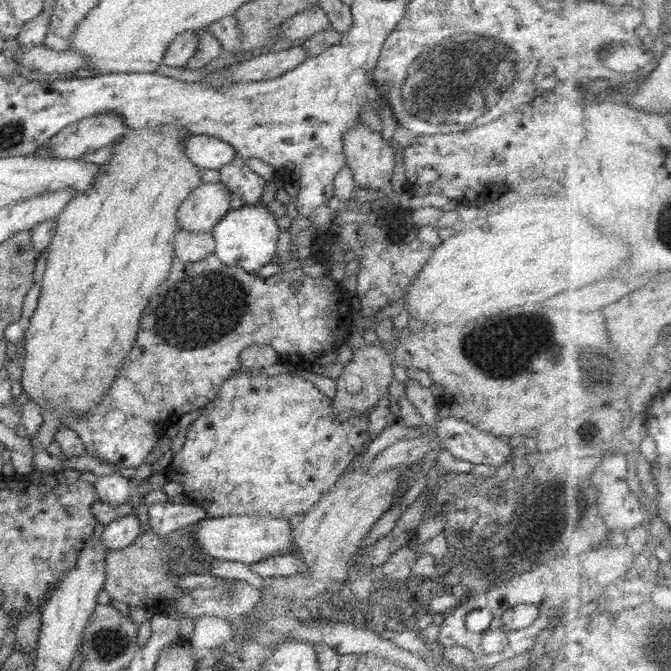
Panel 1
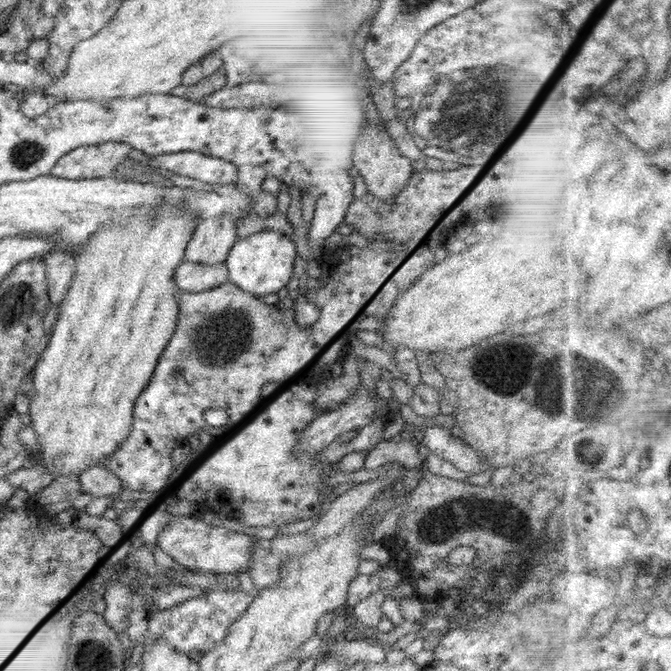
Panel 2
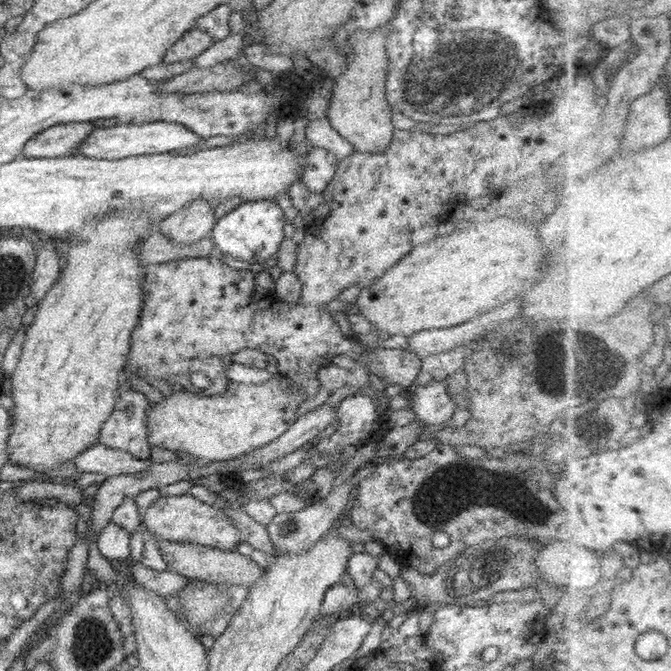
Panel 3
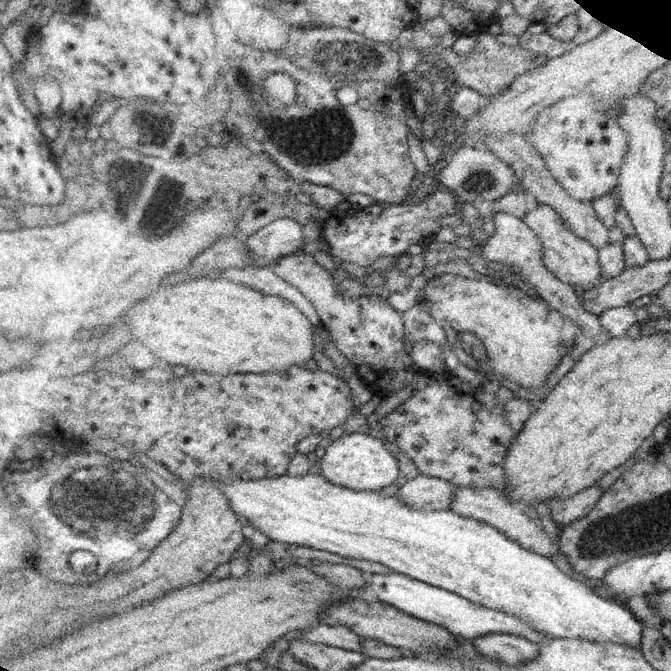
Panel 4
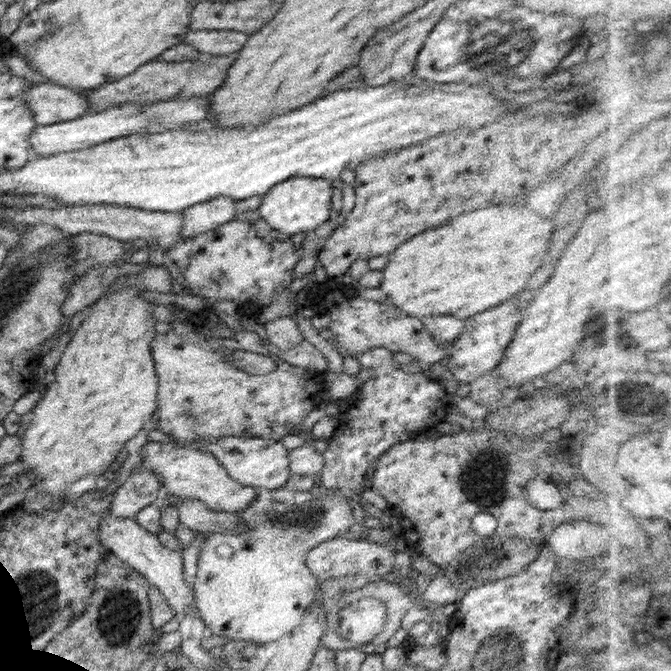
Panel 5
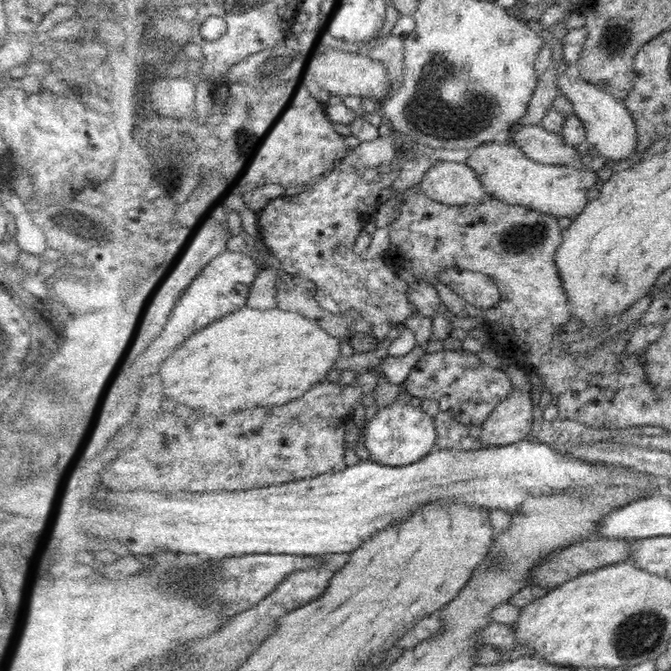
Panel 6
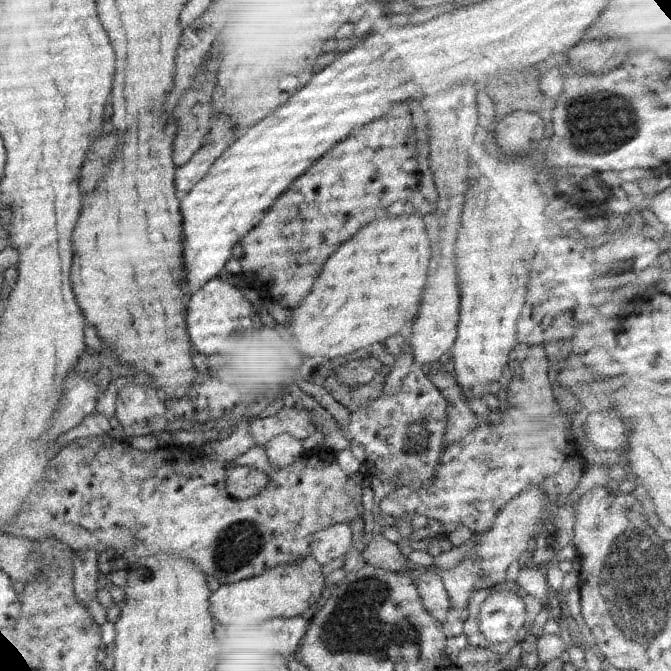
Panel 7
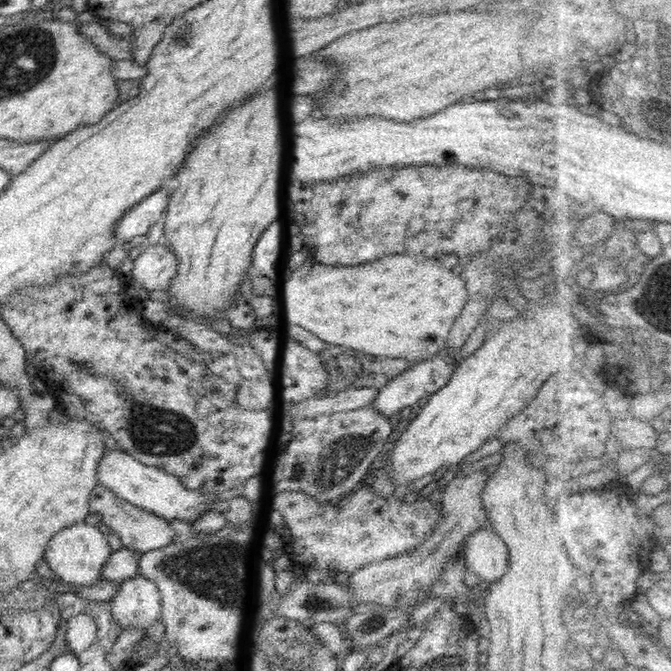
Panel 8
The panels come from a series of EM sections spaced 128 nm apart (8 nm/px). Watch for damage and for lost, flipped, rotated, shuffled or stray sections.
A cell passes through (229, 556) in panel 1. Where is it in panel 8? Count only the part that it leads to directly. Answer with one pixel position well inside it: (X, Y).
(149, 487)

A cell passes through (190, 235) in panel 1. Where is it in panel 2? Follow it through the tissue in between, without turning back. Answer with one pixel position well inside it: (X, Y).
(189, 278)

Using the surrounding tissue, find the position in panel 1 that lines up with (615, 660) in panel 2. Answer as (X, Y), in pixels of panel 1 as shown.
(616, 635)

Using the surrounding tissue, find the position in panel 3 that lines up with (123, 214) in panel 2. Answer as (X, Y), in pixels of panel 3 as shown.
(107, 189)

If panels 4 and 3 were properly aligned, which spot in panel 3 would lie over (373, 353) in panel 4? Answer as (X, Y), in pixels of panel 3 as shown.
(294, 334)

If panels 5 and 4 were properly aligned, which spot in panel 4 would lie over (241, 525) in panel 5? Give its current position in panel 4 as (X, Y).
(560, 205)

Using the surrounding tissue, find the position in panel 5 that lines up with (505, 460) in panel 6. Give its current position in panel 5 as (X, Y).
(194, 189)

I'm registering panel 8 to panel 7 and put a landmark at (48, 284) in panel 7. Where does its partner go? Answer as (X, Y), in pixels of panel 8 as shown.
(165, 116)

